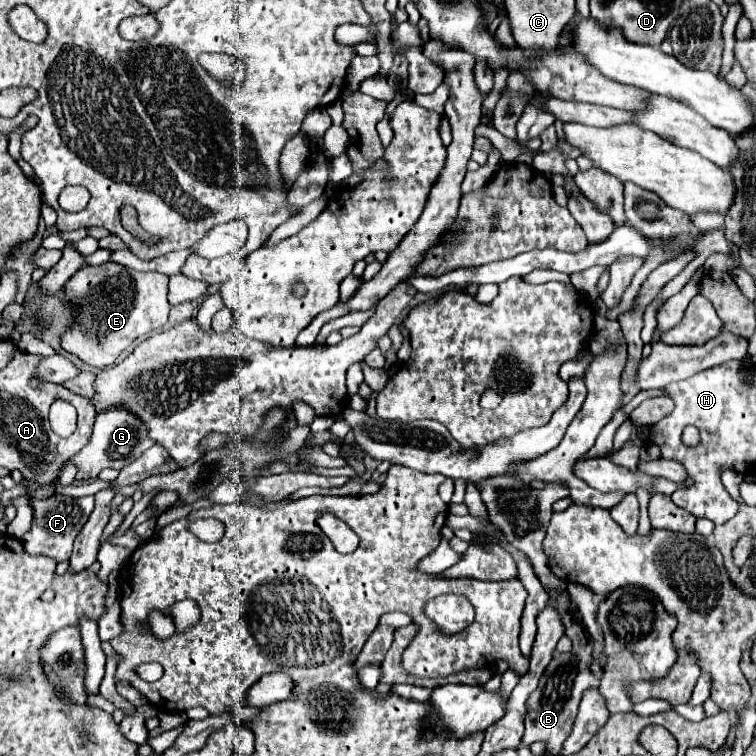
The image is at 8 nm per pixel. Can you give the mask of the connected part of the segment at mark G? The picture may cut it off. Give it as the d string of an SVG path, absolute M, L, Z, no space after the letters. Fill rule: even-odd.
M111 406L97 414L95 428L93 428L89 442L67 462L77 466L77 470L79 470L77 478L97 478L97 474L105 468L123 470L125 466L131 464L131 460L137 460L153 444L155 444L155 440L149 438L149 432L147 432L147 426L143 424L143 420L139 420L125 406Z

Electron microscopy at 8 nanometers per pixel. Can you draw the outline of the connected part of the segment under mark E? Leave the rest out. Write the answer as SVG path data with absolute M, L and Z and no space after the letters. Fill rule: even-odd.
M111 260L101 266L79 268L65 284L67 298L79 304L79 320L61 338L63 348L95 368L107 368L115 364L117 356L137 336L157 330L167 322L171 310L167 302L167 284L169 276L165 274L129 270Z

